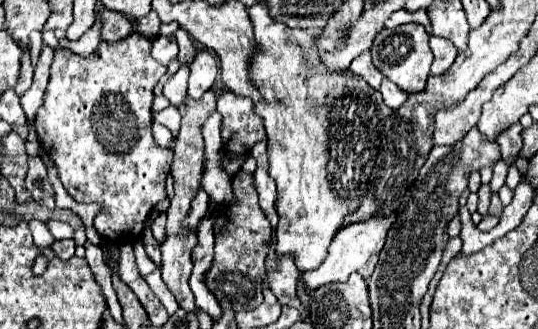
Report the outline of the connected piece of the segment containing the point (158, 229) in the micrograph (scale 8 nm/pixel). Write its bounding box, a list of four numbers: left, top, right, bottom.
[153,211,167,243]

